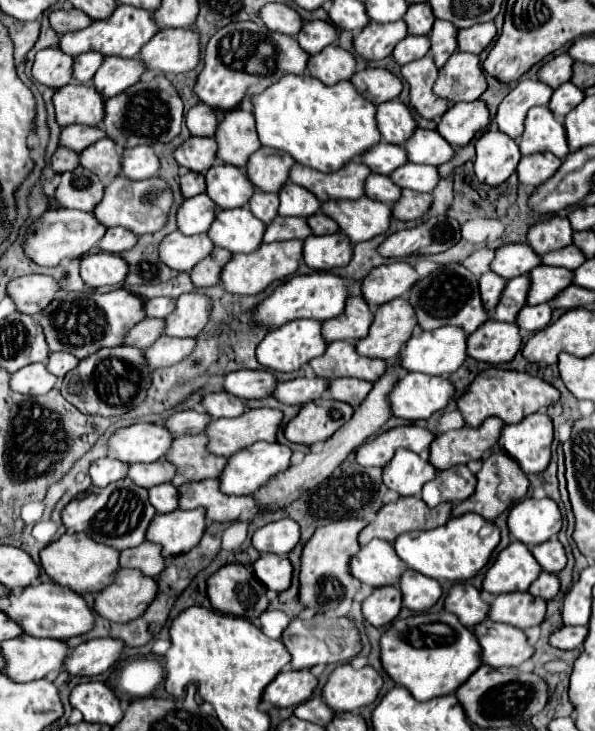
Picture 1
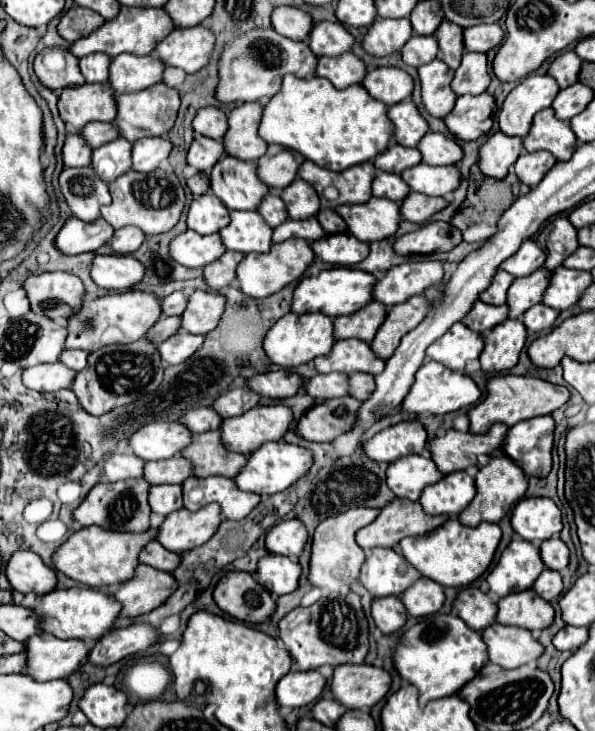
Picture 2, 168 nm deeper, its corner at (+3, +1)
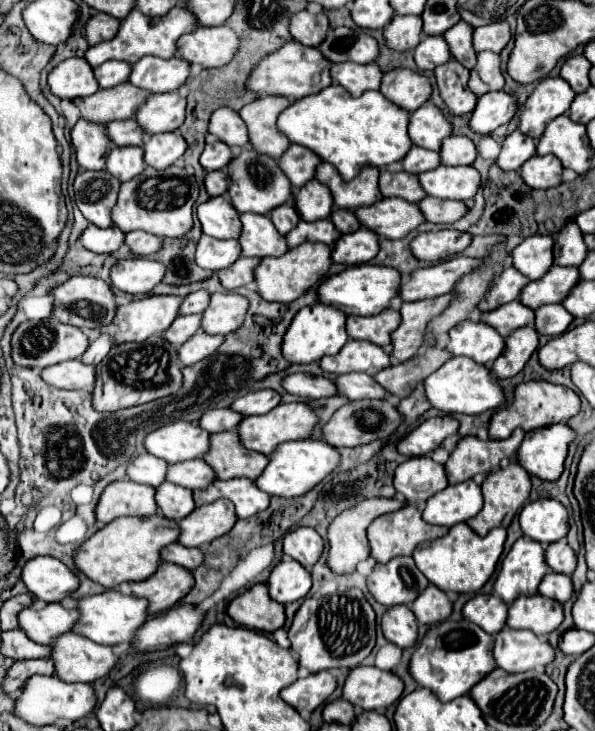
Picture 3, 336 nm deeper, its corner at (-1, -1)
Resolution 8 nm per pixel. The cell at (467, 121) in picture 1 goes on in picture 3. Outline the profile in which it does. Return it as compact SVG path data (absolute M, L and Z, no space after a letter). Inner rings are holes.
M488 92L478 98L476 108L468 120L468 126L472 132L478 132L482 136L492 134L498 126L508 124L510 118L516 114L518 106L516 100L506 92Z

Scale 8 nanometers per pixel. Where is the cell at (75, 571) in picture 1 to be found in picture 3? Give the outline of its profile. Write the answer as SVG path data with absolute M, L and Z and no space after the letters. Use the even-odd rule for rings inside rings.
M156 514L150 518L116 518L98 532L94 532L74 556L76 568L92 582L104 588L116 588L122 582L138 582L152 576L160 562L160 548L176 542L180 528L174 520L164 520Z

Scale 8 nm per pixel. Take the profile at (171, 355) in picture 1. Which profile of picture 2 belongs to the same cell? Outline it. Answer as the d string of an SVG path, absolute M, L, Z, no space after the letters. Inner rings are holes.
M178 332L170 336L166 342L158 344L158 350L164 364L180 364L186 362L202 344L204 344L204 336Z

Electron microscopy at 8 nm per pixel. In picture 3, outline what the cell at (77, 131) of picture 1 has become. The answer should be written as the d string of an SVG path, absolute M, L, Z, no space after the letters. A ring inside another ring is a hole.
M120 120L120 122L108 122L106 124L106 134L112 140L114 146L142 146L144 142L144 132L140 132L136 120Z

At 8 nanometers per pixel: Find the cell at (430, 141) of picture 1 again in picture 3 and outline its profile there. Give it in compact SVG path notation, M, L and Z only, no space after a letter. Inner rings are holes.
M448 136L442 140L440 162L444 166L470 166L476 156L476 146L466 136Z

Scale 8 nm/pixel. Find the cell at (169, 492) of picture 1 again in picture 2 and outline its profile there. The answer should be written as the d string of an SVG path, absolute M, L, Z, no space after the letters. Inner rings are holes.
M158 484L150 488L152 512L168 516L182 508L182 486L178 484Z

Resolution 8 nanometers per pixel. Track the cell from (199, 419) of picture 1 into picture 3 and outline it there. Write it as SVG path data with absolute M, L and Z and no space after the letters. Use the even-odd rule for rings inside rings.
M214 408L214 410L206 410L198 424L206 432L214 434L214 432L224 432L224 430L236 430L236 424L242 418L244 416L240 416L238 412L232 412L230 408Z

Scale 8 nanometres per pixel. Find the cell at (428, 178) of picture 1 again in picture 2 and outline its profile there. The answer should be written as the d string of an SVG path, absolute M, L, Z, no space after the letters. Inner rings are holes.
M416 164L404 170L402 180L414 190L426 196L446 196L460 186L460 170L454 166L430 166L430 164Z

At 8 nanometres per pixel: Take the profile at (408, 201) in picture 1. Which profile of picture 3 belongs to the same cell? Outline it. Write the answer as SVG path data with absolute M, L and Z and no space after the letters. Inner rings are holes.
M426 196L418 204L418 208L424 214L424 220L434 222L434 224L452 224L458 218L462 218L466 214L466 210L468 210L464 202L440 200L440 198L432 198L432 196Z

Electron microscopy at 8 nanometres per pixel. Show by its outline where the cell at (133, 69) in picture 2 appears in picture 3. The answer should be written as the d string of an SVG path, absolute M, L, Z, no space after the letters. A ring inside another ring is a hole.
M144 56L132 64L128 82L146 92L172 92L188 78L188 62L180 56L168 60Z

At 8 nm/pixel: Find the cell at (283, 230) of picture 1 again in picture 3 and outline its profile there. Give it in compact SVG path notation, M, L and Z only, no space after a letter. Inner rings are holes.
M328 218L316 220L316 222L300 220L298 226L286 234L286 242L288 242L288 248L294 248L294 246L298 246L298 244L302 244L306 240L324 242L324 244L332 246L338 236L340 236L340 232L336 232L334 224Z

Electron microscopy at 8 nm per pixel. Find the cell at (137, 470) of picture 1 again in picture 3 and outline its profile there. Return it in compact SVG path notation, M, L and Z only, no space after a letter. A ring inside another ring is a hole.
M186 460L186 462L178 462L178 464L170 464L168 466L168 474L166 480L184 488L204 488L214 480L214 470L202 460Z

